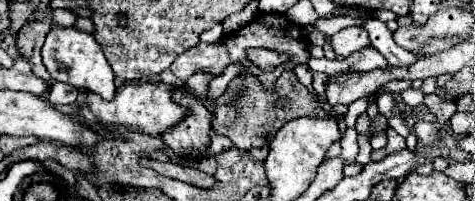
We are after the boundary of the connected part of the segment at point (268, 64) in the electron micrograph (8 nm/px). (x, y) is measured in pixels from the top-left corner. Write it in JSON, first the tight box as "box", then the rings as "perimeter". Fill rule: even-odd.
{"box":[247,49,287,71],"perimeter":[[[249,49],[247,51],[247,59],[261,67],[263,71],[273,71],[275,67],[283,65],[287,59],[287,53],[277,53],[277,51],[269,51],[269,49]]]}

